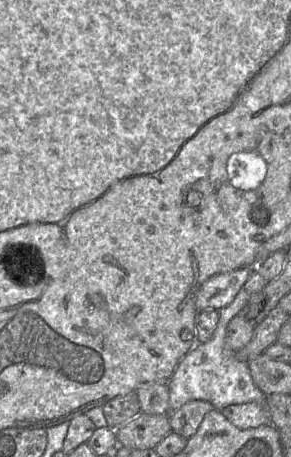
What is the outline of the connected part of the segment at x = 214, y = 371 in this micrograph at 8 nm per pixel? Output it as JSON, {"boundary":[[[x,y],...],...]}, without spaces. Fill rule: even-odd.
{"boundary":[[[242,287],[229,305],[218,310],[219,321],[212,338],[204,344],[198,343],[181,359],[167,382],[169,388],[168,415],[191,400],[207,401],[218,410],[223,410],[230,405],[250,402],[266,406],[266,395],[255,385],[247,362],[237,358],[236,352],[228,349],[225,344],[229,322],[243,310],[250,295]]]}

